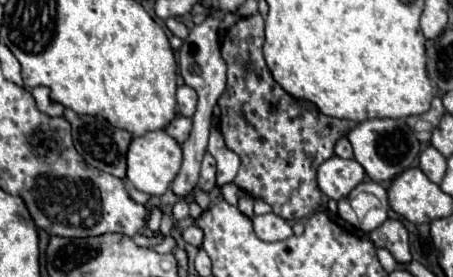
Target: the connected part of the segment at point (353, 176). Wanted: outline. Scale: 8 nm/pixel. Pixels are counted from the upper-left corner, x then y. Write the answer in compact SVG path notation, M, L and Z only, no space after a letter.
M333 156L317 168L317 184L327 198L341 200L365 178L365 170L355 160Z

